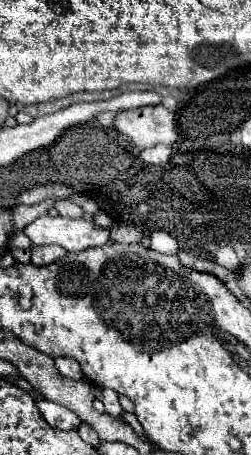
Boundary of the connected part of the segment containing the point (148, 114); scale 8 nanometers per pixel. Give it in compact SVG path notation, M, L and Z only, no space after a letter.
M163 104L119 112L115 118L115 128L123 136L131 138L139 148L177 144L181 140L177 114L167 110Z

